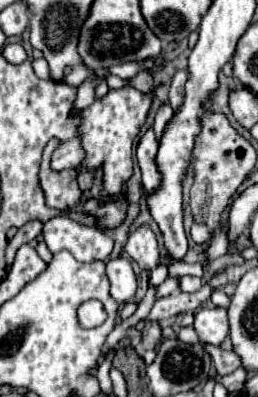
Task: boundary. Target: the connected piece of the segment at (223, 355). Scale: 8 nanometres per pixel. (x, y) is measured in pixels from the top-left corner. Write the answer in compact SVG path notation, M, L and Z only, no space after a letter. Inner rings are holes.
M207 345L207 353L213 357L213 363L215 363L219 375L229 375L241 367L241 361L233 351L223 351L221 347Z

